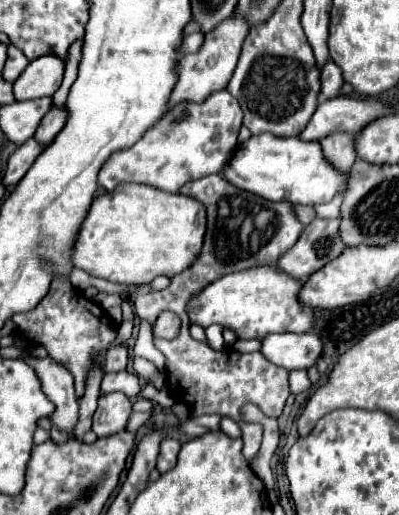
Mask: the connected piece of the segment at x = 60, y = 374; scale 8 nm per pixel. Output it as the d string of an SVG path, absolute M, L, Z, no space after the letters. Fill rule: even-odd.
M25 356L23 358L37 374L41 388L45 396L57 406L57 410L51 416L51 422L59 426L61 430L73 432L73 426L77 422L77 412L79 404L75 398L73 390L73 376L65 366L59 362L53 362L53 358L35 358L35 356Z

